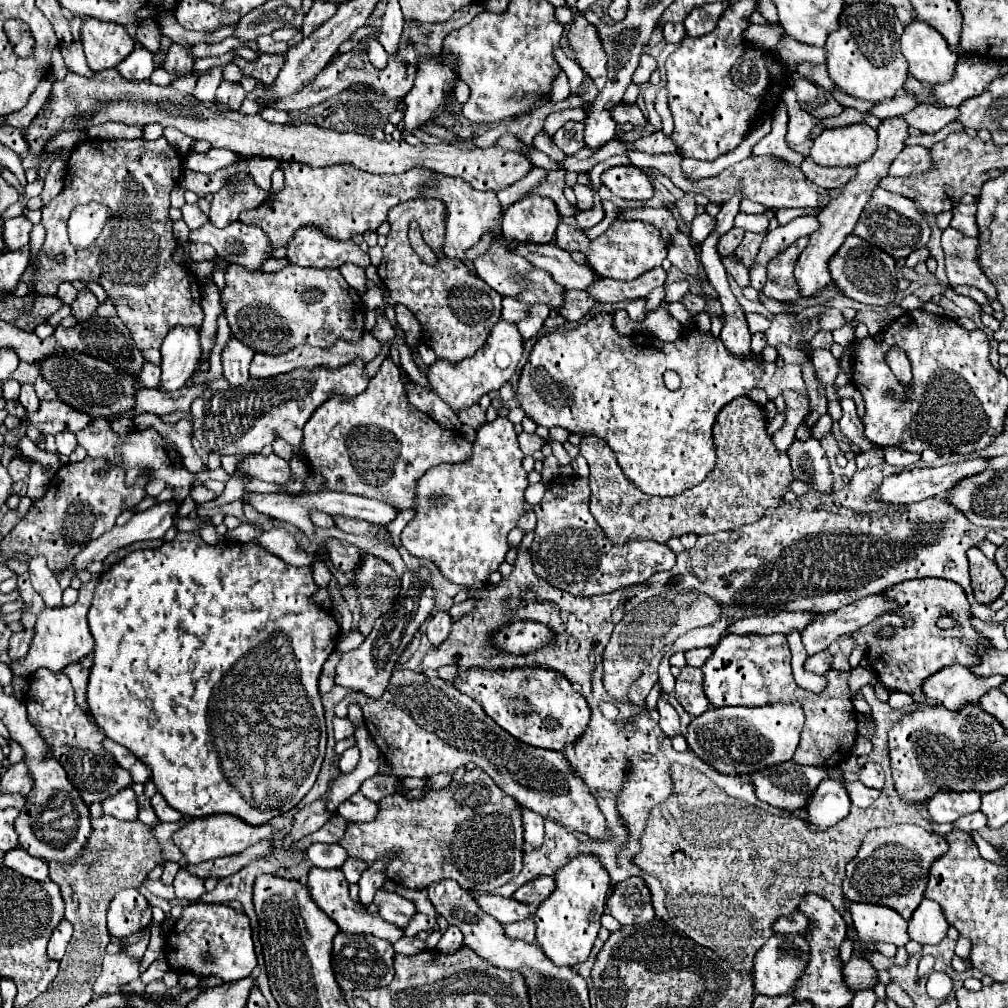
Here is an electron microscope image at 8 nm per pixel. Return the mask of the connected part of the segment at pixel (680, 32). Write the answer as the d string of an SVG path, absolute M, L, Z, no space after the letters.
M665 23L663 25L663 37L667 43L679 43L685 37L683 23Z

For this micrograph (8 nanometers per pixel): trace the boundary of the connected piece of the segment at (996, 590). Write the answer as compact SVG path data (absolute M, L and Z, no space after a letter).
M977 547L969 549L969 571L971 571L973 593L979 603L989 605L1001 595L1005 587L1005 577L997 569L997 565L989 563L989 559L985 559L983 551Z

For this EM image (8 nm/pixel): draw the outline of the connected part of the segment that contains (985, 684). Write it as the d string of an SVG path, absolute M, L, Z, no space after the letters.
M953 665L925 679L925 695L951 711L959 711L967 705L979 705L981 697L987 695L993 687L999 687L1003 679L1003 675L981 677L965 667Z

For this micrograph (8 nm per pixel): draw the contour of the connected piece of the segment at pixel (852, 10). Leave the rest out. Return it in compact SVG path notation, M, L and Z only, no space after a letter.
M885 3L847 5L841 13L841 27L829 33L825 45L831 81L847 95L871 103L897 97L907 81L907 63L899 51L901 31L903 23L895 17L893 7Z

